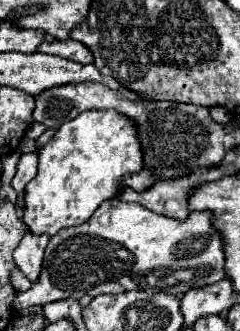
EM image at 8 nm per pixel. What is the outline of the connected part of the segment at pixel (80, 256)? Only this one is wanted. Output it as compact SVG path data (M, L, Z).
M112 198L92 214L88 224L62 228L56 236L50 238L44 264L38 280L30 290L18 294L20 308L32 308L34 304L46 306L64 298L82 298L84 294L120 294L126 290L146 290L146 292L168 292L168 294L184 294L194 284L206 286L224 278L224 250L220 234L212 228L210 212L192 212L188 220L178 222L172 218L156 216L140 204L128 204L118 198Z

